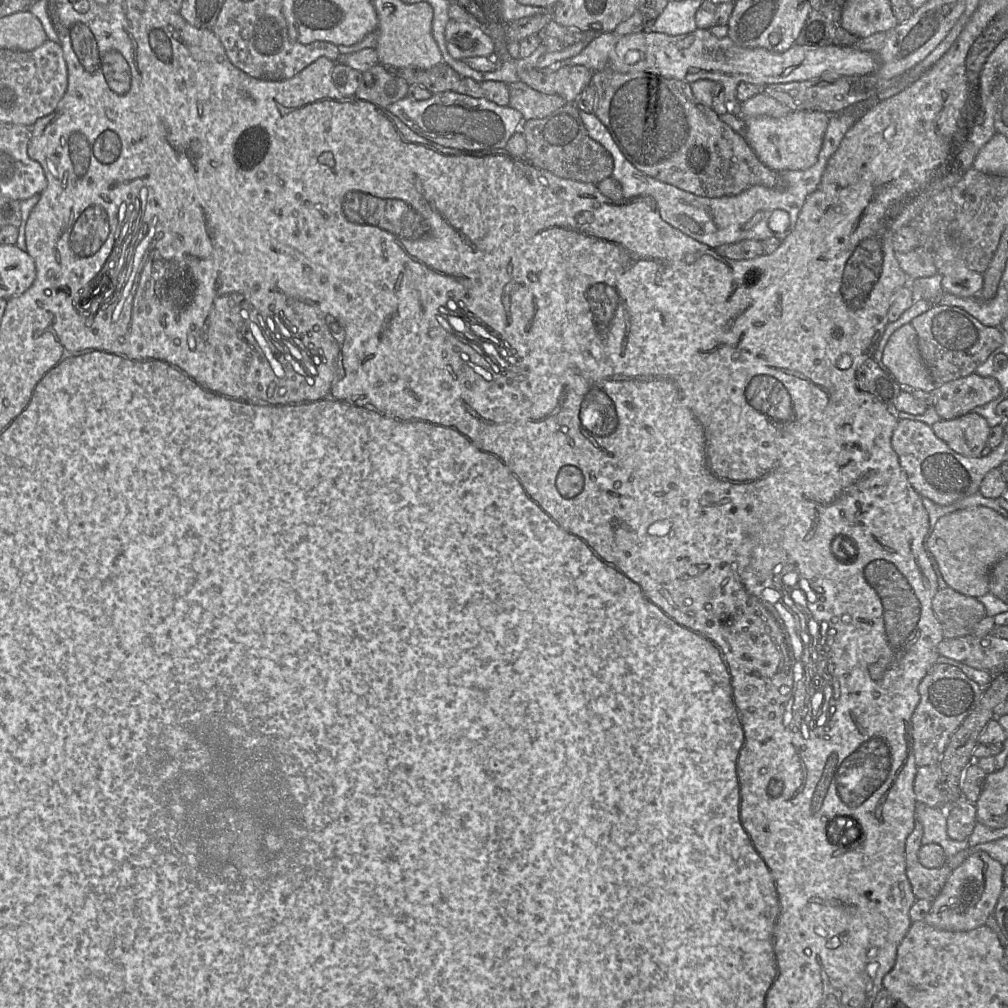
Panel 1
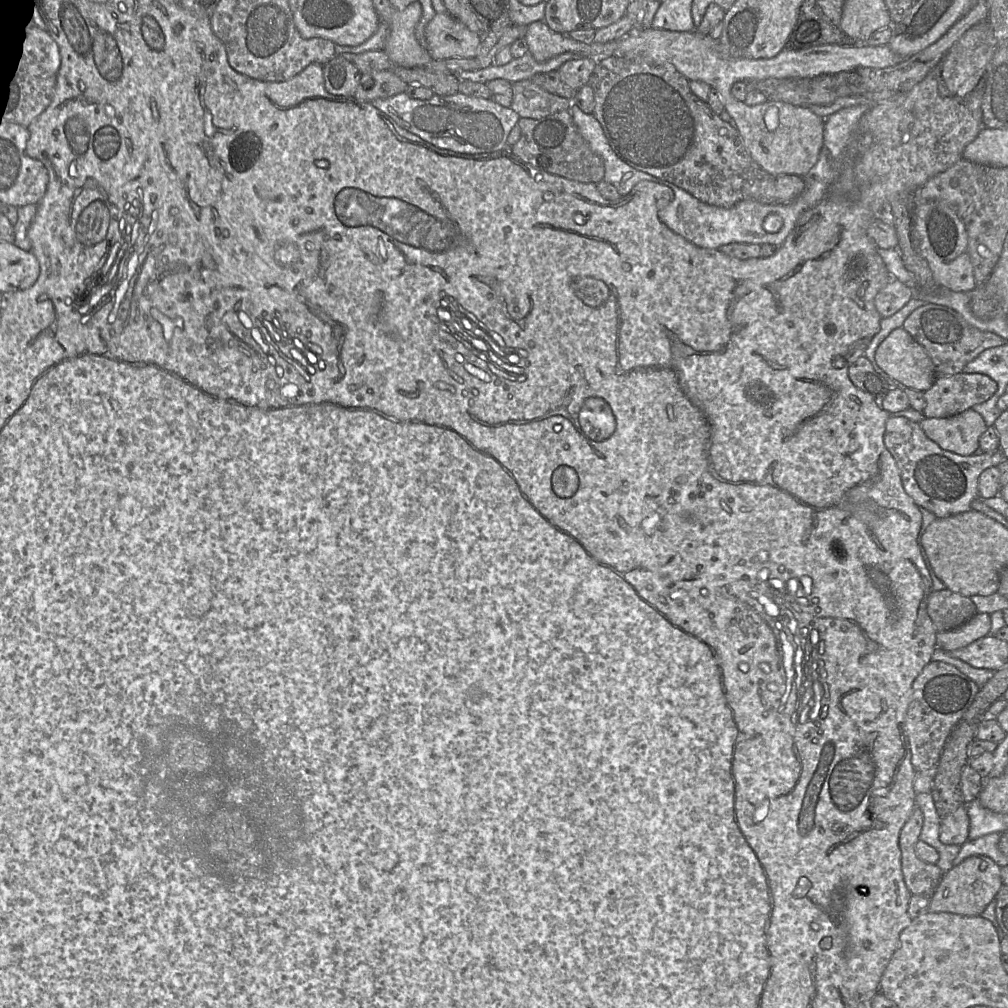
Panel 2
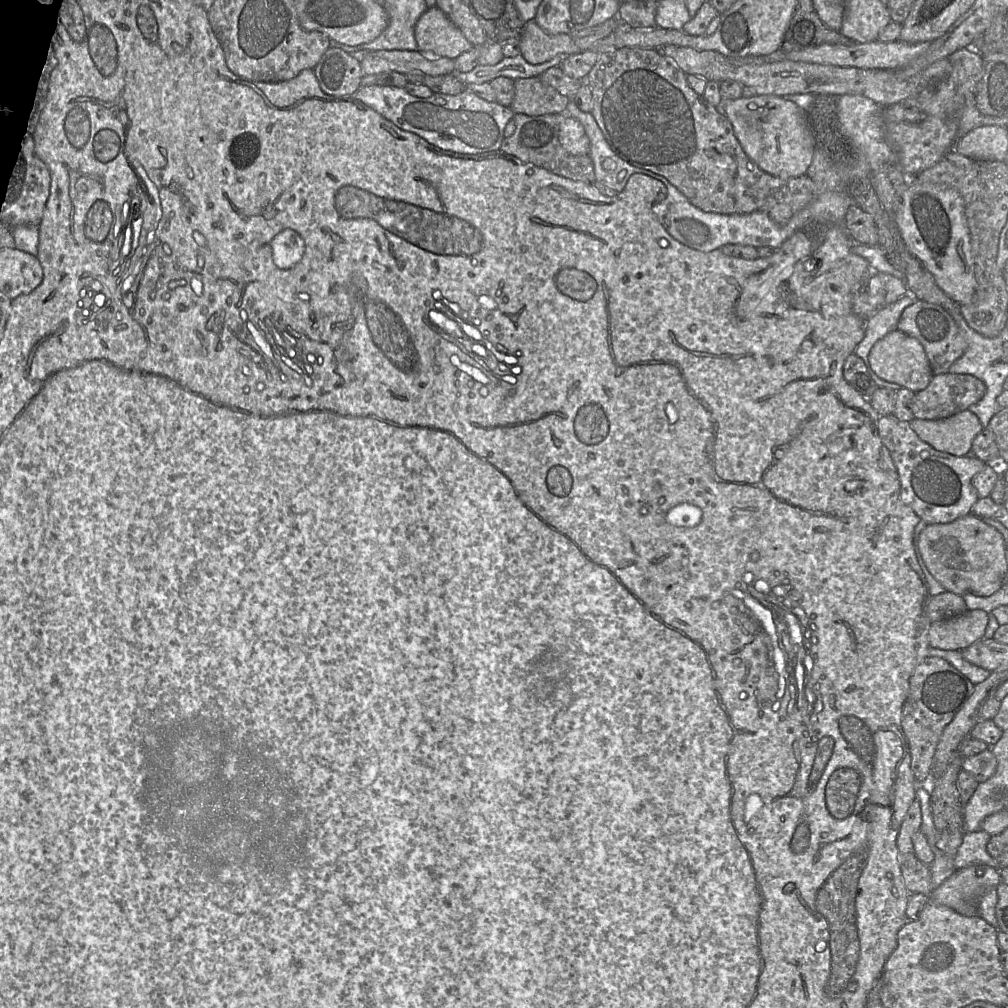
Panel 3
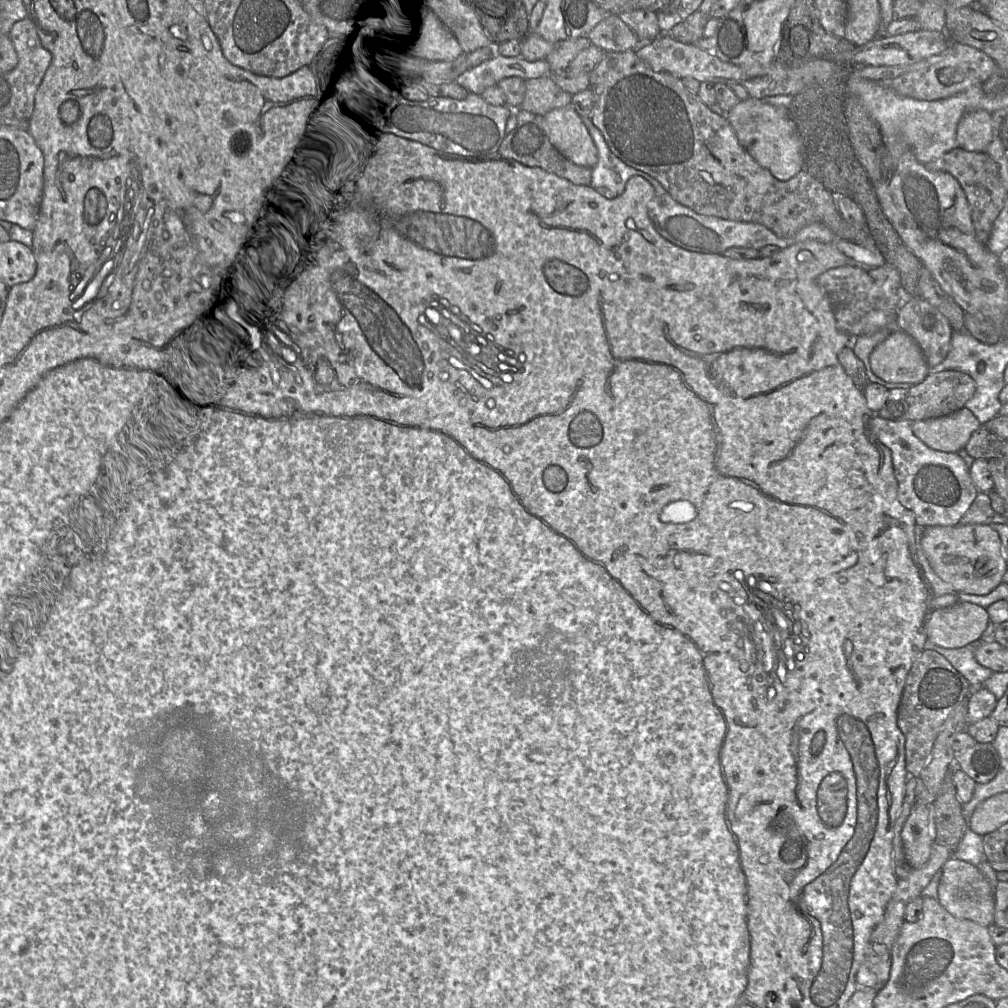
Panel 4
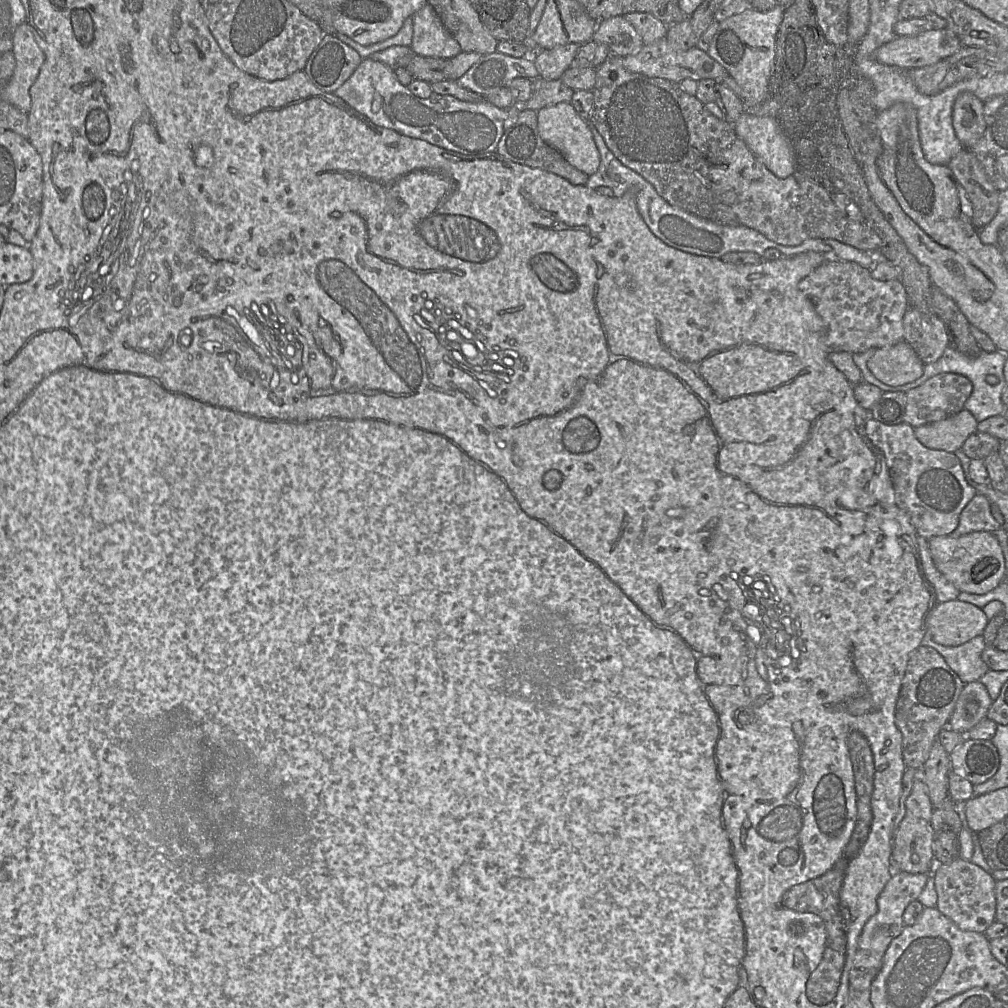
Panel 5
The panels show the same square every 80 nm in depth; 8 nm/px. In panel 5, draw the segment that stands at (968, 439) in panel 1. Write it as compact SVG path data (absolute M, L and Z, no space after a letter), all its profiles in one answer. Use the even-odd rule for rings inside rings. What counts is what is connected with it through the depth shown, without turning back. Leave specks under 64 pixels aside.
M963 409L944 420L914 428L914 434L918 441L929 449L954 453L977 431L977 425L974 416Z

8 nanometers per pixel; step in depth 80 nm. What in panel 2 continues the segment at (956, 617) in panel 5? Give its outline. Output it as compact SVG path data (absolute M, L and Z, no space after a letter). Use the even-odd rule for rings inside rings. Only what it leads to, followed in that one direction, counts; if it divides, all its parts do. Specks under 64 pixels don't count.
M978 612L970 620L957 628L948 631L937 632L937 648L952 651L964 648L973 641L989 634L991 617L988 613Z

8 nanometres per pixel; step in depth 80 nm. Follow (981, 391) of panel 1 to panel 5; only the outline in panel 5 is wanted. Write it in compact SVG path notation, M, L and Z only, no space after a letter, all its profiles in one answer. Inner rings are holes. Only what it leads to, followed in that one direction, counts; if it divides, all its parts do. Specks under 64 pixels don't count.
M941 373L905 393L904 423L913 428L949 418L962 411L973 390L972 382L956 373Z

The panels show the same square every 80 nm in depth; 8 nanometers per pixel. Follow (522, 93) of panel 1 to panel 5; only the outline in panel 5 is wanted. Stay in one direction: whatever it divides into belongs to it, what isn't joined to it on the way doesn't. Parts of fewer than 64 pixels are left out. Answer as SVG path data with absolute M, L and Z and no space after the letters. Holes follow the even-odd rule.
M541 77L533 80L534 91L525 103L518 103L522 109L540 110L560 102L570 102L574 90L565 85L561 79L545 80Z

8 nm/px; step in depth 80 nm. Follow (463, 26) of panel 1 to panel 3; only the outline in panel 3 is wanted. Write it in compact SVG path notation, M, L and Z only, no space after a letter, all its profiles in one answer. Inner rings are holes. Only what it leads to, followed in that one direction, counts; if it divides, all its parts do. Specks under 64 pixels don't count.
M437 6L428 8L418 19L414 36L417 50L455 59L474 46Z

